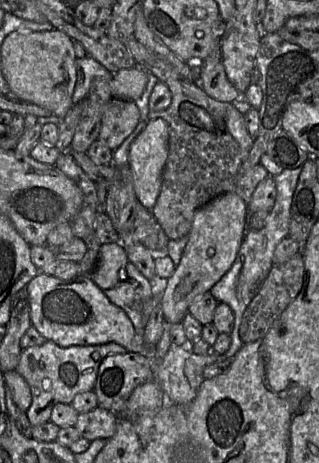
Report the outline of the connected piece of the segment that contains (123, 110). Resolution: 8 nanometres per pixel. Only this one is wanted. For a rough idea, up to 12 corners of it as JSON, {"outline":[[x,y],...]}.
{"outline":[[132,100],[105,106],[98,139],[118,148],[140,122]]}

